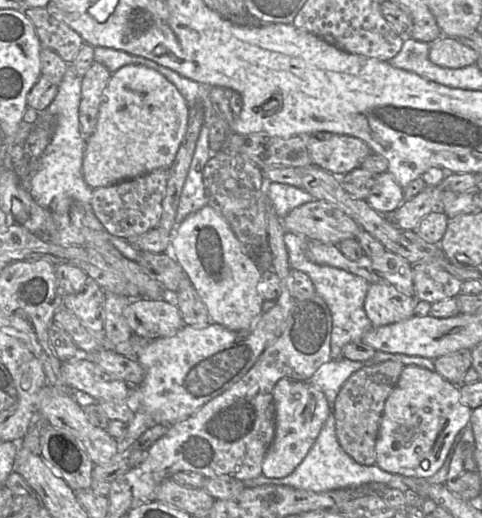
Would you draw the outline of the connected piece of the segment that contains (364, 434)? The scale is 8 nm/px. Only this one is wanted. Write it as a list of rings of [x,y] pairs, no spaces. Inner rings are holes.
[[[387,360],[354,372],[342,385],[332,408],[335,431],[341,448],[361,465],[376,464],[375,444],[388,396],[395,388],[404,365]]]

